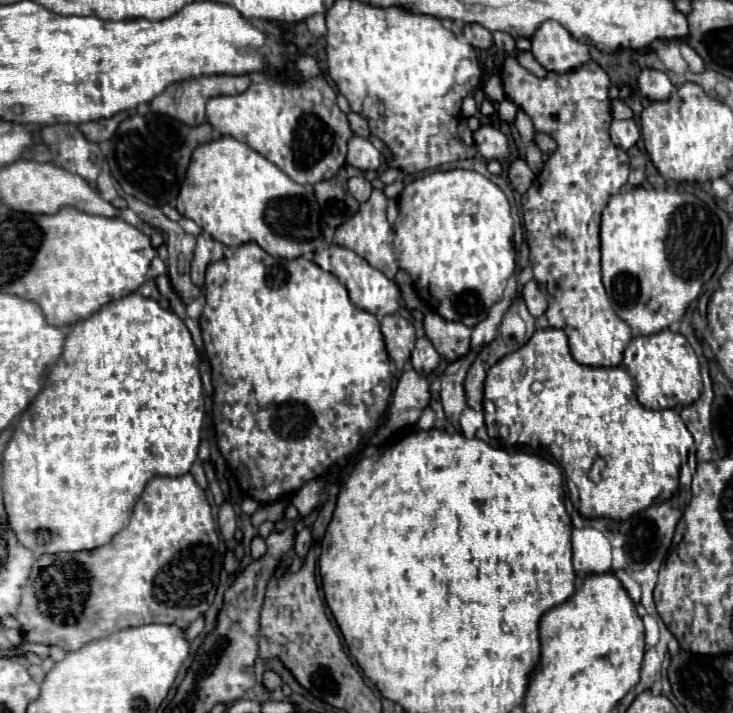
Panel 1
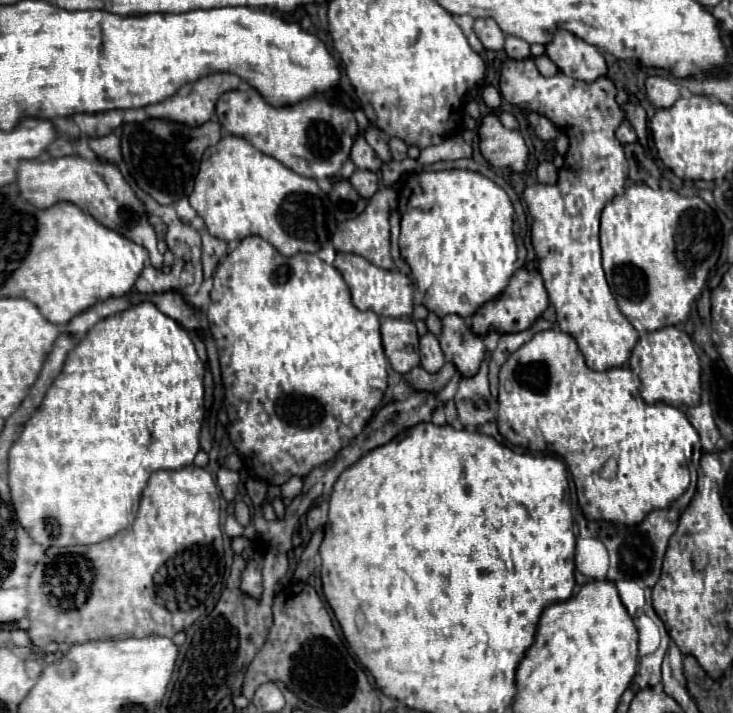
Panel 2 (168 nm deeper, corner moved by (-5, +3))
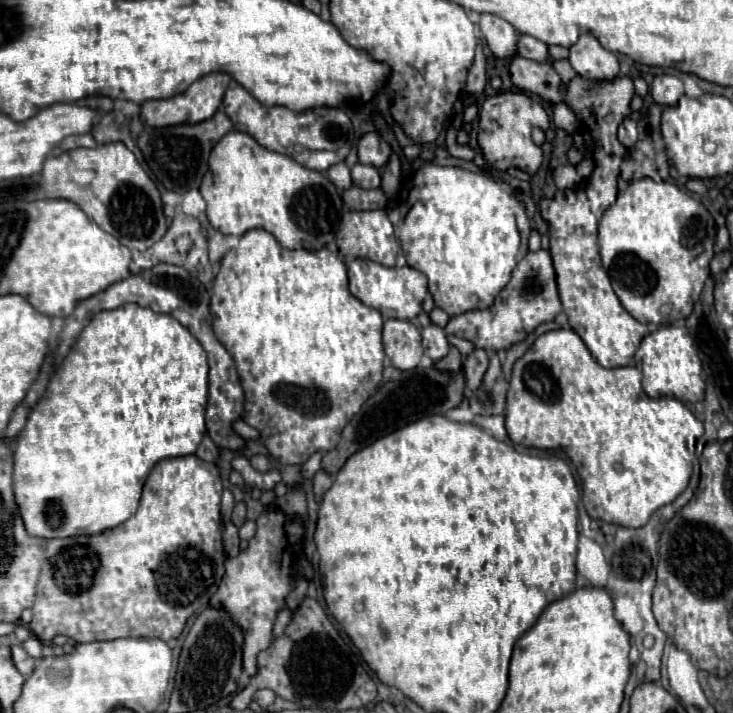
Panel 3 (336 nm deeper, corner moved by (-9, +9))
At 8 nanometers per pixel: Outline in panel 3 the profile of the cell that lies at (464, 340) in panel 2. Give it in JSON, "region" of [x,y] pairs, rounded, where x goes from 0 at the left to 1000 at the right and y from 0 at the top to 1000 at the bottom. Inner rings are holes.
{"region":[[[647,491],[647,496],[641,496],[633,508],[633,522],[636,522],[636,541],[641,547],[652,547],[658,539],[658,530],[666,519],[666,496],[660,491]]]}

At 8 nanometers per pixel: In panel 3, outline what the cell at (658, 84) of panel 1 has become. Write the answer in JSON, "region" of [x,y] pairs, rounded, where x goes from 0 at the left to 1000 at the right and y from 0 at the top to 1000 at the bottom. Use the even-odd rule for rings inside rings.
{"region":[[[903,104],[895,107],[889,121],[887,121],[887,132],[892,137],[892,143],[903,146],[903,149],[922,149],[928,135],[933,132],[933,121],[930,112],[917,107],[917,104]]]}

